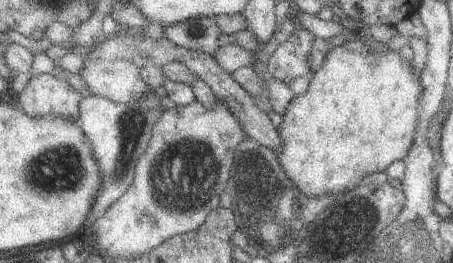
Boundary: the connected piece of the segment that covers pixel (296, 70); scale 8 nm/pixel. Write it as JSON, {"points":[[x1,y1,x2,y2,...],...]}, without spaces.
{"points":[[295,26,287,39,271,52,267,72,286,84,295,77,307,77,307,60,314,38,306,29]]}

